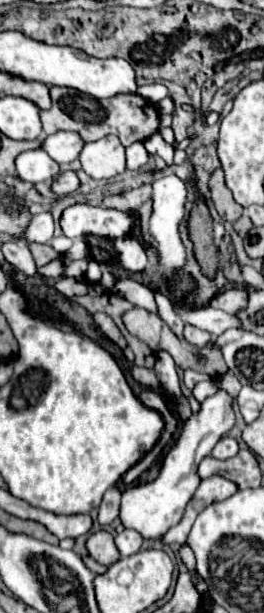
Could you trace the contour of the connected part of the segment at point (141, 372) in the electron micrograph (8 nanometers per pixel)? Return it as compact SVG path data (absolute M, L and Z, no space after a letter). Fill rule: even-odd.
M132 365L132 377L138 381L138 383L142 383L144 387L158 387L160 383L158 383L158 379L156 379L156 375L154 375L154 371L152 369L146 369L146 367L134 367Z

